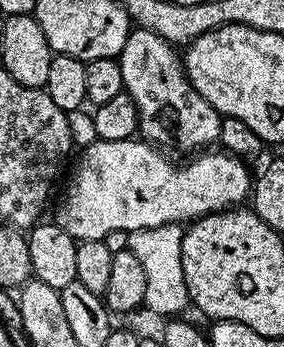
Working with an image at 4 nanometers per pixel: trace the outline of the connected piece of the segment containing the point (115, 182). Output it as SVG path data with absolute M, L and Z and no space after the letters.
M138 137L124 141L95 138L93 142L83 149L82 156L78 159L78 168L74 171L74 180L71 181L56 215L56 222L79 241L104 239L108 233L117 230L131 232L144 230L146 227L164 226L165 223L186 225L193 220L203 219L205 215L229 211L245 204L242 202L245 199L247 202L252 191L252 174L242 164L245 162L237 155L223 153L218 149L195 154L191 158L194 160L187 167L174 168L157 146Z

